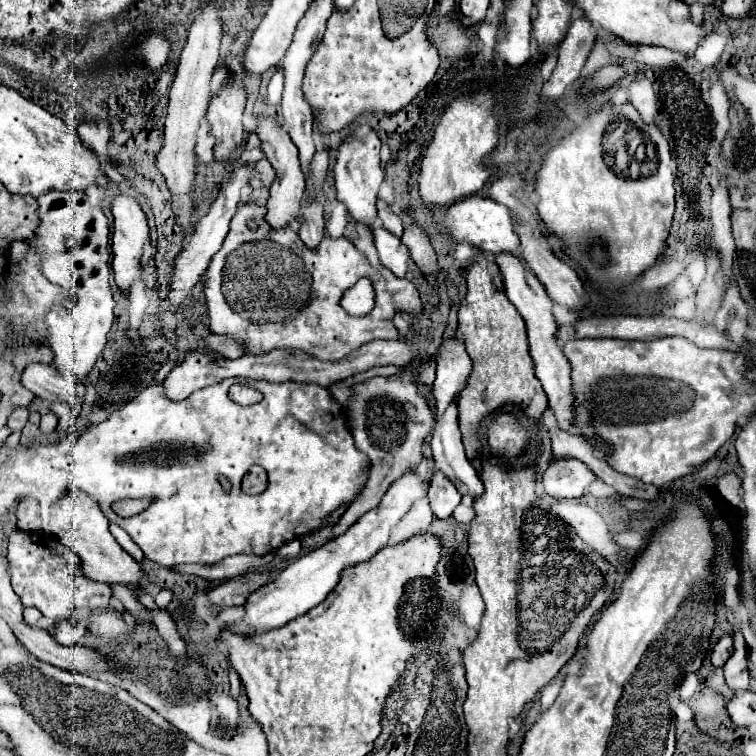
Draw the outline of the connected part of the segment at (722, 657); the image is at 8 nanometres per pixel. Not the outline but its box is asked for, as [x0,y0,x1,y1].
[712,635,734,667]

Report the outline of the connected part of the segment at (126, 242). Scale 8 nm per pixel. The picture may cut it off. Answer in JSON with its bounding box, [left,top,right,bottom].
[112,193,148,295]

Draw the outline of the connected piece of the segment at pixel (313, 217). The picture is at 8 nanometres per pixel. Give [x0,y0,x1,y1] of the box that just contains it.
[300,201,324,251]

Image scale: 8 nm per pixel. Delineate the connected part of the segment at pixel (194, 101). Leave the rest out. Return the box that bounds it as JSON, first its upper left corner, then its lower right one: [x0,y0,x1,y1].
[156,3,222,235]

